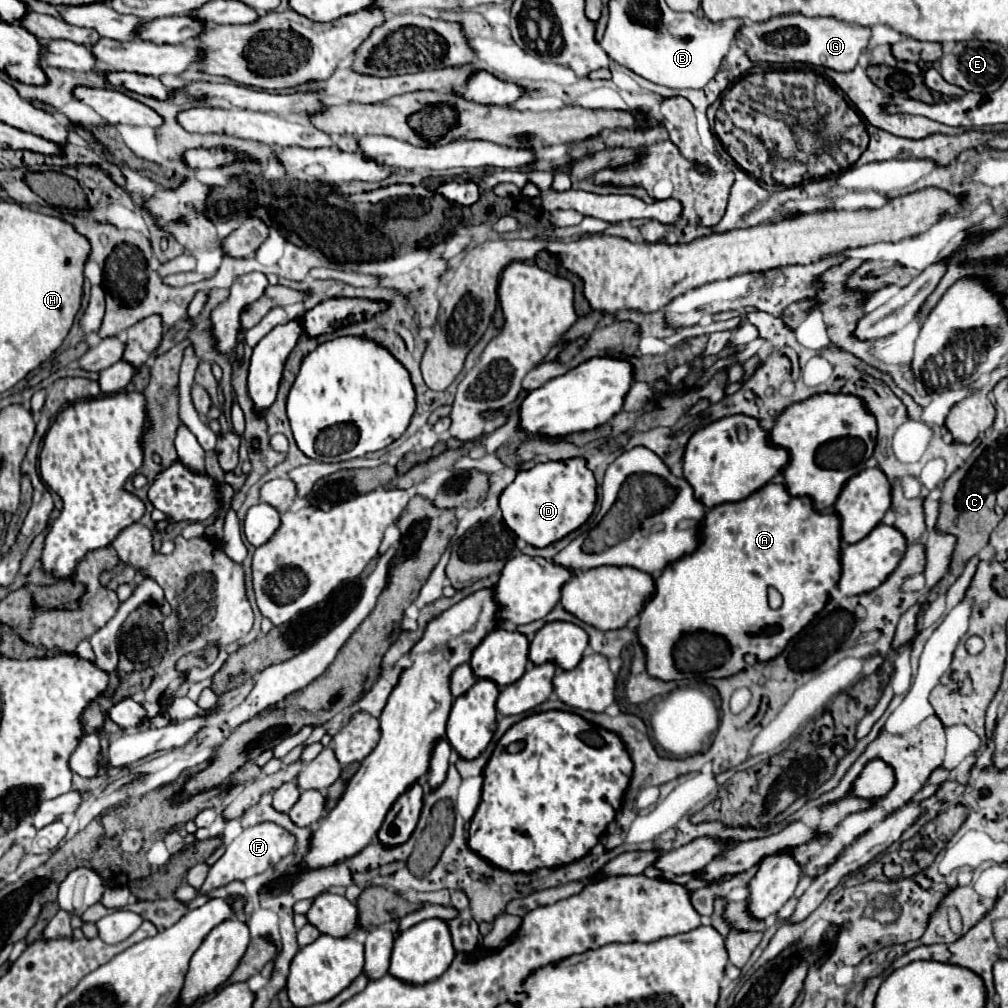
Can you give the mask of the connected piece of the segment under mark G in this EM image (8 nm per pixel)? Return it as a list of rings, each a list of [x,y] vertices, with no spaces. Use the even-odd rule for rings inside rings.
[[[781,15],[765,23],[745,25],[735,43],[747,51],[751,61],[767,63],[811,63],[819,67],[829,67],[833,71],[853,71],[859,55],[869,45],[871,29],[861,25],[849,25],[835,17],[805,17],[805,15]]]

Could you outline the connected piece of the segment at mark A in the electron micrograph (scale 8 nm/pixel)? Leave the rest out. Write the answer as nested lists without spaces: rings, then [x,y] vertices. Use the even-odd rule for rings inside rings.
[[[767,483],[765,487],[761,487],[747,499],[741,499],[739,503],[723,503],[719,507],[709,509],[709,513],[705,517],[705,525],[701,527],[701,543],[699,543],[697,551],[693,551],[691,555],[685,555],[679,561],[665,567],[663,575],[655,581],[655,595],[651,597],[651,601],[645,605],[645,609],[641,613],[641,623],[637,627],[637,633],[639,633],[641,645],[645,647],[647,671],[653,677],[663,679],[663,681],[685,681],[685,683],[695,685],[695,683],[701,683],[707,679],[731,677],[731,675],[747,669],[747,663],[743,657],[751,651],[751,647],[757,647],[757,643],[763,643],[763,647],[771,647],[771,659],[777,657],[785,649],[785,645],[825,607],[825,603],[829,599],[829,591],[837,585],[839,575],[841,575],[841,521],[839,521],[839,515],[815,511],[813,501],[809,497],[791,497],[789,491],[785,489],[785,485]],[[769,587],[775,587],[783,595],[783,605],[777,611],[773,611],[767,605],[767,589]],[[691,635],[697,635],[695,651],[685,651],[689,647],[683,647],[683,645],[679,649],[679,643],[683,643],[683,639],[691,637]]]

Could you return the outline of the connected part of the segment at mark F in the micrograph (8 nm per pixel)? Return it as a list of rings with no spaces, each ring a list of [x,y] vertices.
[[[259,823],[253,827],[247,827],[233,843],[227,845],[221,859],[209,869],[209,875],[201,887],[201,893],[207,893],[211,889],[223,887],[231,881],[245,881],[253,875],[261,875],[269,869],[273,869],[283,857],[293,853],[295,849],[295,835],[291,835],[287,829],[279,827],[277,823]]]

